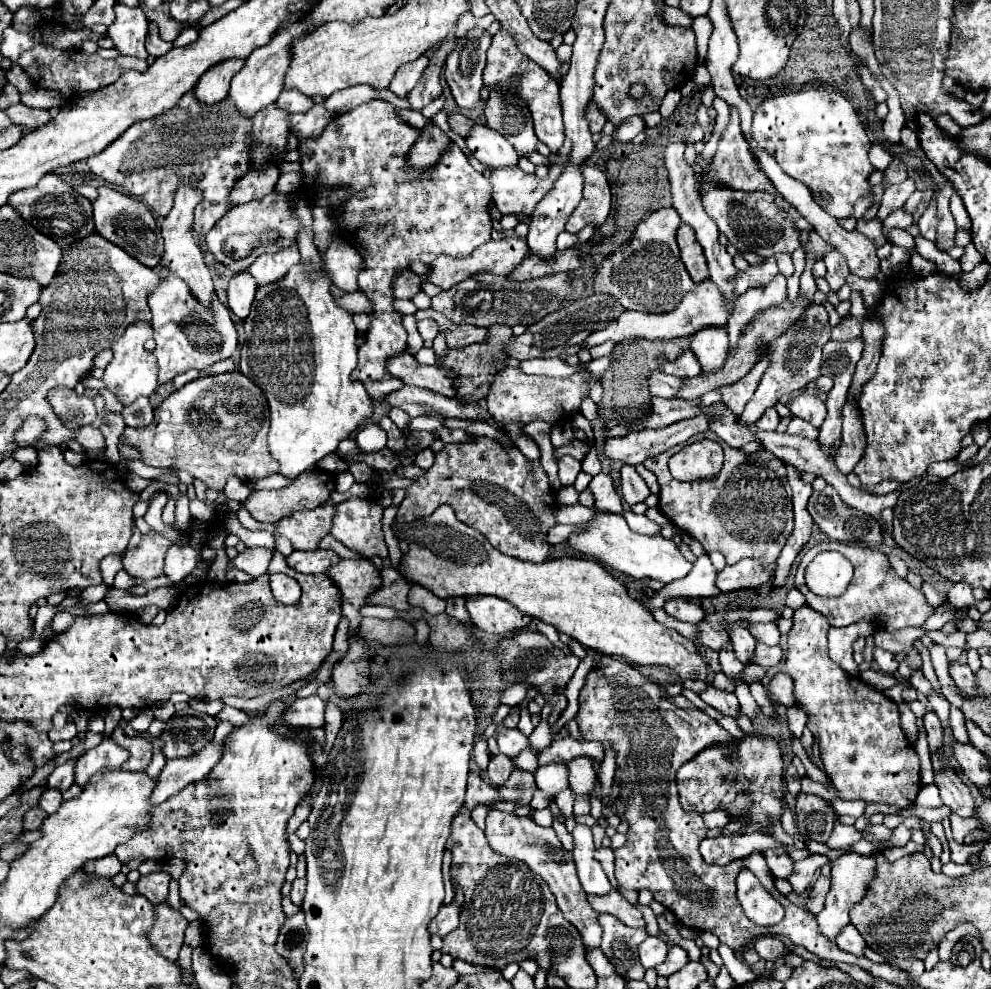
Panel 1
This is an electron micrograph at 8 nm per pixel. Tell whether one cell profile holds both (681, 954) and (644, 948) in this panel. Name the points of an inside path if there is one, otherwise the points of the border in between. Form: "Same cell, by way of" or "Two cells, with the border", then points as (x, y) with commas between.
Two cells, with the border (656, 968), (667, 958), (671, 945)

